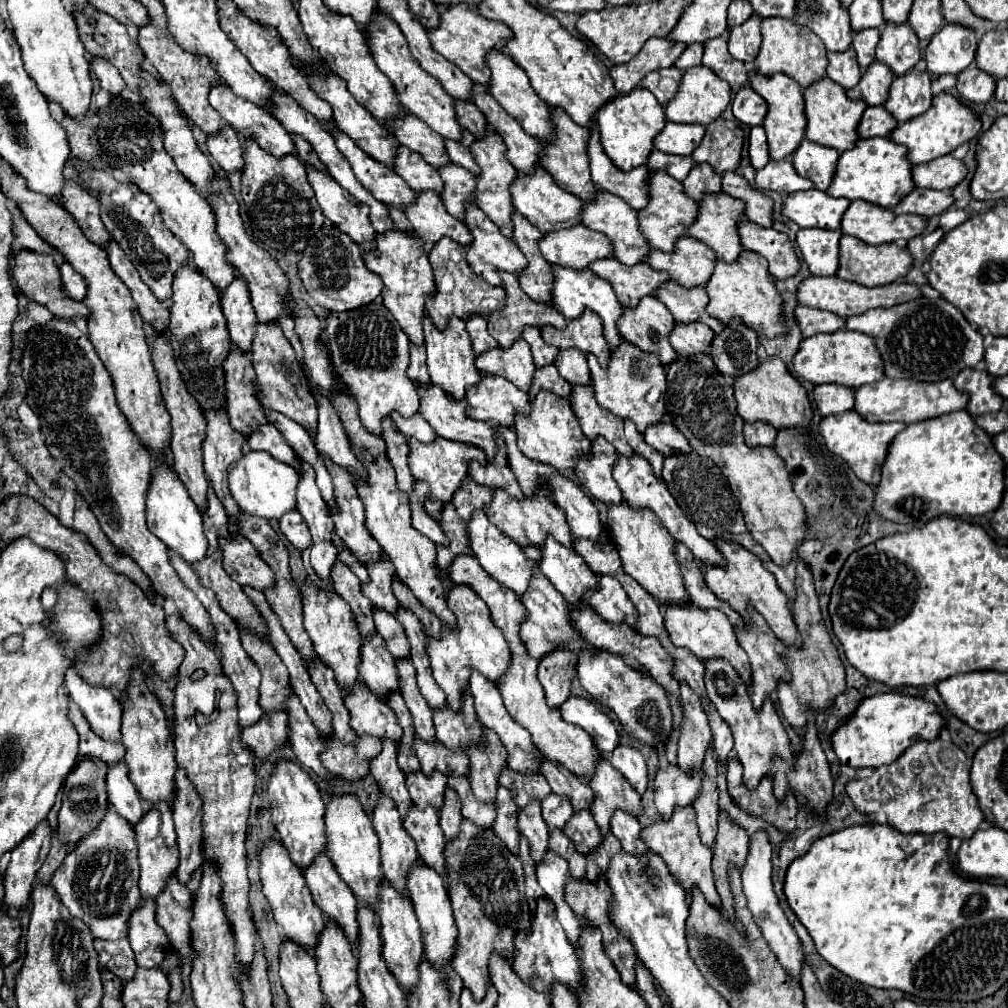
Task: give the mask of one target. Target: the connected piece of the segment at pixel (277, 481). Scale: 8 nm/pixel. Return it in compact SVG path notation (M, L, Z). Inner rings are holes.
M249 451L243 455L229 475L229 493L239 503L241 511L247 515L257 515L263 519L281 519L285 513L297 507L295 489L299 483L299 473L285 463L279 463L275 457L259 451Z

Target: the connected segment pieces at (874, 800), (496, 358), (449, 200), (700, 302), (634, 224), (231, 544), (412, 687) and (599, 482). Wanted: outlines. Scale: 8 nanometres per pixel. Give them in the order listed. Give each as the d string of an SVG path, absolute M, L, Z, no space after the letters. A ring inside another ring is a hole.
M941 739L915 743L895 763L877 767L869 777L851 781L847 793L857 811L867 815L883 813L887 823L903 833L943 831L949 837L969 839L985 823L985 815L969 783L969 761L965 753L953 743L943 741L941 745Z
M519 339L519 343L513 343L513 347L509 347L507 351L497 347L495 351L487 351L479 355L477 365L481 373L505 377L523 393L529 393L533 375L537 371L531 357L531 349L523 339Z
M451 163L443 169L439 169L441 179L445 181L445 189L443 189L443 203L447 207L447 211L459 219L465 221L465 205L467 203L475 203L475 187L477 187L477 179L475 175L471 175L467 169Z
M673 281L663 283L663 287L659 287L659 301L665 303L665 307L671 311L677 323L701 321L709 325L717 335L723 331L723 323L719 319L713 319L705 311L709 297L703 287L695 287L695 291L687 291L685 287L679 287Z
M599 191L597 201L587 203L585 209L583 209L583 225L587 225L593 231L599 231L599 233L607 235L615 243L615 259L619 259L625 265L643 263L645 257L651 253L651 247L649 247L647 239L643 237L643 233L639 229L637 211L627 207L627 203L623 203L623 199L619 199L617 195L611 195L607 191L605 193Z
M245 537L221 539L221 551L223 551L225 571L239 585L249 585L257 591L275 587L275 573L259 557L259 553L255 551L255 547L249 539L245 539Z
M397 661L397 667L399 667L399 679L401 679L401 693L413 715L417 737L425 743L435 743L437 737L433 727L433 713L431 713L431 707L427 707L427 701L423 699L417 687L417 671L411 661L403 661L403 663Z
M603 437L593 441L593 455L585 461L581 459L575 467L579 483L601 503L623 503L623 493L613 479L613 467L617 461L617 451Z

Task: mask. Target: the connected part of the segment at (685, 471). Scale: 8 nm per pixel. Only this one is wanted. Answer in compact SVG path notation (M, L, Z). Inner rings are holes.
M691 453L691 455L671 455L671 457L665 457L665 463L663 463L663 479L669 487L669 493L675 497L675 501L679 503L679 507L683 509L683 513L695 523L697 531L709 539L709 541L731 541L731 543L737 543L741 547L745 547L747 551L755 553L767 571L771 571L777 579L777 585L779 589L787 595L787 599L793 603L795 601L795 567L797 563L791 561L787 567L775 567L775 563L769 559L769 555L765 553L765 549L751 537L745 521L743 521L743 513L739 509L739 501L735 499L727 479L723 477L721 469L715 467L715 463L709 459L709 457L701 457L697 453Z

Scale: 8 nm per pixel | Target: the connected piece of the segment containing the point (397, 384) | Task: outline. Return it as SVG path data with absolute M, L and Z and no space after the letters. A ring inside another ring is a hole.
M375 301L355 311L331 313L325 323L331 361L335 363L335 371L345 383L347 391L351 391L365 429L381 437L381 421L393 411L403 417L415 415L419 409L419 395L407 377L409 337L403 333L387 307L383 307L381 301Z

